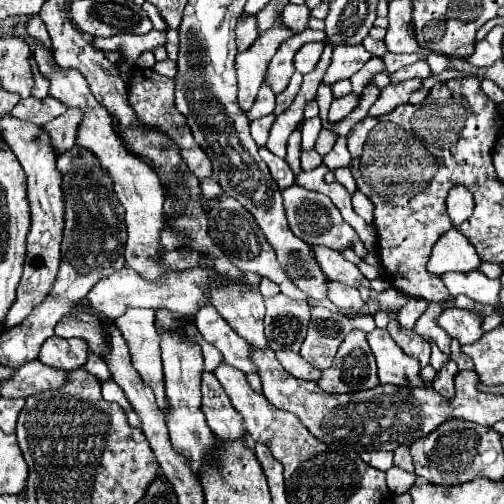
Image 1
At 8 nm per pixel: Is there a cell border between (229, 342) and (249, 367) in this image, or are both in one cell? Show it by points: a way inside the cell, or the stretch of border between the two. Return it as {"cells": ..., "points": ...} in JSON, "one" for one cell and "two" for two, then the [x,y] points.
{"cells":"one","points":[[231,360]]}

